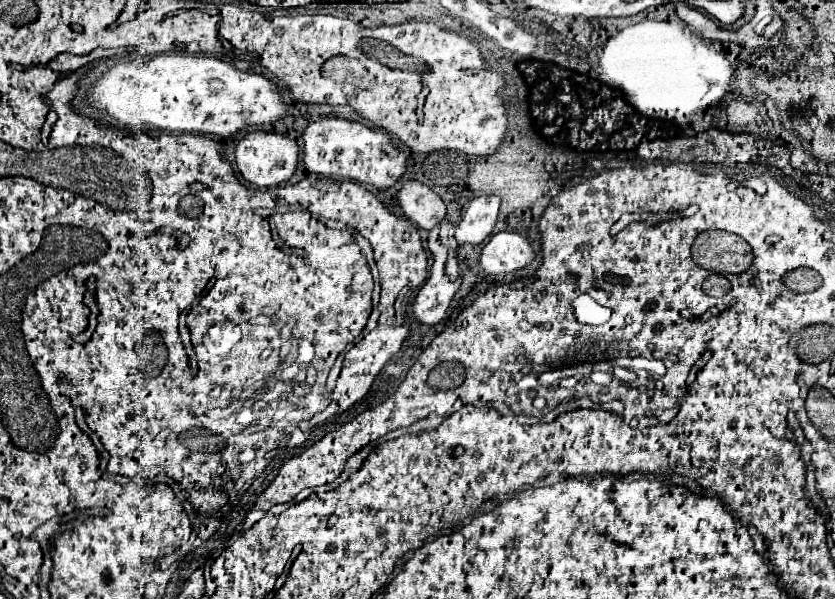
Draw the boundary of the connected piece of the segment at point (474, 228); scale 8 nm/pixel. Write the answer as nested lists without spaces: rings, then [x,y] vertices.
[[[496,195],[476,197],[468,205],[464,219],[456,227],[456,241],[460,245],[462,243],[472,243],[472,245],[482,243],[496,225],[498,209],[500,209],[500,197]]]

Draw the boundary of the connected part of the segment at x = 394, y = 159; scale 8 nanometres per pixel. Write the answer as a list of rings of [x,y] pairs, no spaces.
[[[340,117],[320,119],[310,123],[304,131],[304,163],[310,173],[318,173],[332,179],[350,179],[378,189],[388,189],[400,181],[406,173],[406,153],[392,143],[392,137],[384,131],[372,131],[370,127]]]

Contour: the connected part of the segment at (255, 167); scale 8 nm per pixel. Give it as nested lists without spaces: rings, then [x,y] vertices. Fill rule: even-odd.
[[[266,131],[248,133],[244,139],[236,143],[238,171],[246,181],[250,181],[258,189],[276,187],[290,181],[290,177],[296,173],[296,167],[298,167],[298,155],[300,155],[300,149],[294,139],[288,139],[276,133],[266,133]]]

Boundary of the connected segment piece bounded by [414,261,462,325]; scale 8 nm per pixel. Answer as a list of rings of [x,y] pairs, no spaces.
[[[436,261],[430,269],[428,281],[422,285],[420,293],[416,295],[416,301],[414,301],[416,319],[426,325],[440,323],[446,317],[452,297],[456,295],[460,285],[462,285],[462,279],[456,279],[456,281],[448,279],[446,261]]]

